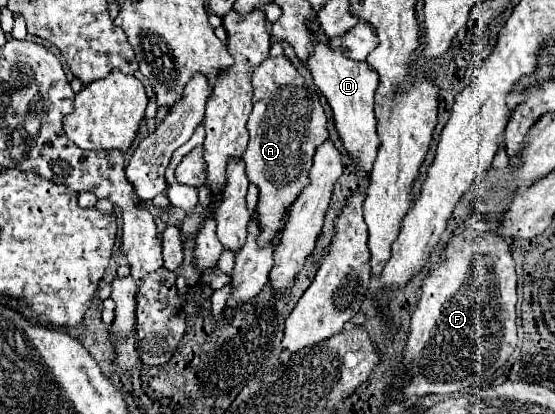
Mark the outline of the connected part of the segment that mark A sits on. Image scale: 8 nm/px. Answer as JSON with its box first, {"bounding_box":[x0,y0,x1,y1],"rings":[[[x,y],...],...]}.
{"bounding_box":[243,55,329,245],"rings":[[[285,55],[269,57],[253,71],[253,89],[253,111],[247,121],[249,145],[243,153],[243,161],[247,165],[249,181],[259,187],[259,245],[267,245],[281,229],[285,209],[309,183],[307,173],[311,169],[313,153],[329,133],[319,95],[305,87],[303,77]]]}

